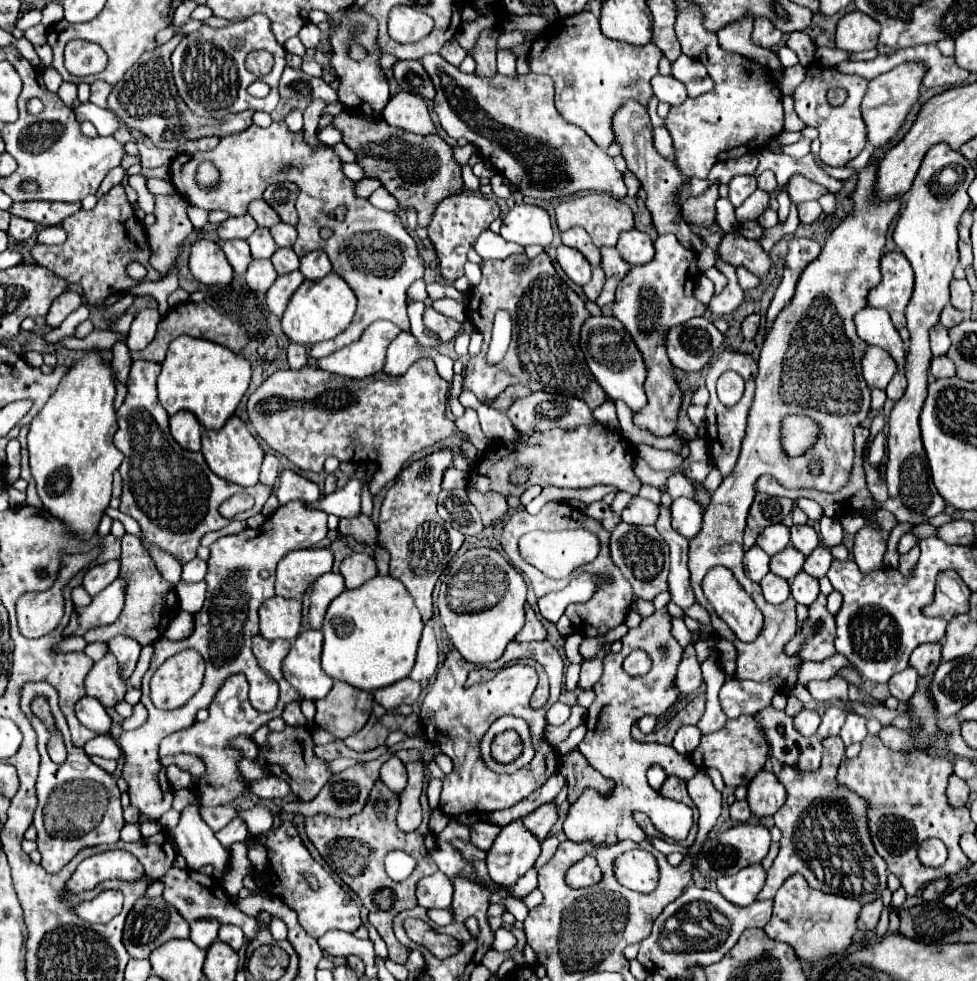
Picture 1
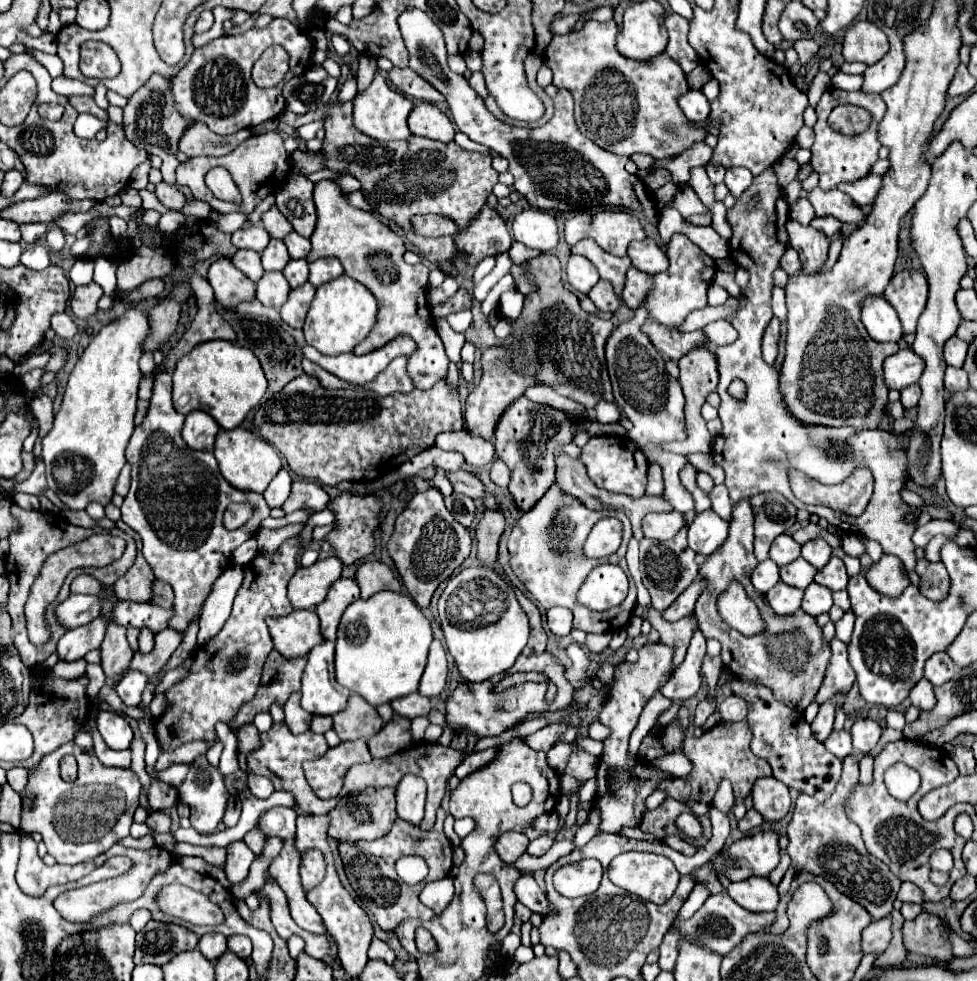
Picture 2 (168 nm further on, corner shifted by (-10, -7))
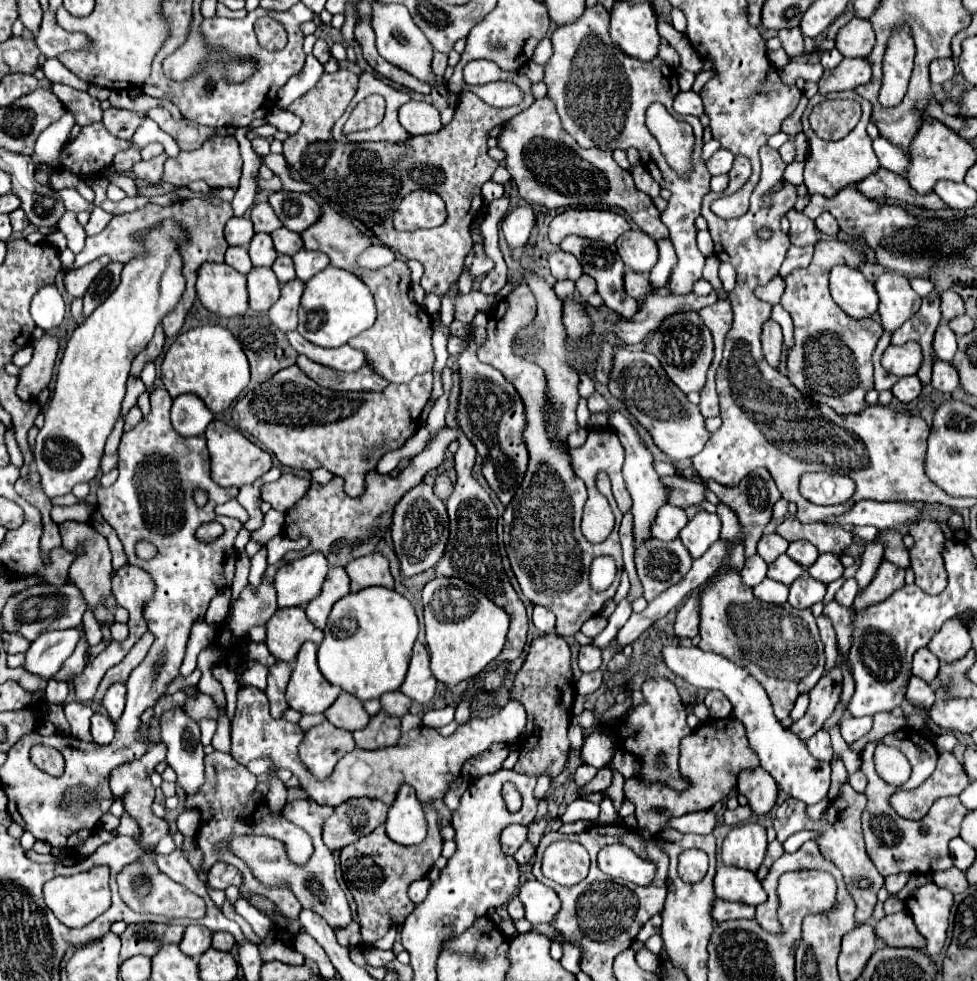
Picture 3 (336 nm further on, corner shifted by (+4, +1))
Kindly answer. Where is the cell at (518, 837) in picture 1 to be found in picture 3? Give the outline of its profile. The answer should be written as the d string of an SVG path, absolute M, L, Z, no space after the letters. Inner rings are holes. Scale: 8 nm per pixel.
M537 880L525 882L519 888L519 900L525 906L525 918L531 924L539 924L539 922L551 922L555 912L561 908L561 902L557 898L557 894L543 886Z

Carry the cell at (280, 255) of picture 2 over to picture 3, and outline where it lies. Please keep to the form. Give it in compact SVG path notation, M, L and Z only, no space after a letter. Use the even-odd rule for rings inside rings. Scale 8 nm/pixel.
M255 234L249 242L249 256L253 266L271 266L277 258L277 252L273 248L269 234Z

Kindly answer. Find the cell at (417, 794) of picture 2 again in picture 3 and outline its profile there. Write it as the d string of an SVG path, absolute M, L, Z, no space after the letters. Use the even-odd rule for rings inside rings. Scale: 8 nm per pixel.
M409 784L399 786L397 796L387 812L387 836L397 844L419 844L425 840L427 822L421 810L421 802L415 798L415 790Z

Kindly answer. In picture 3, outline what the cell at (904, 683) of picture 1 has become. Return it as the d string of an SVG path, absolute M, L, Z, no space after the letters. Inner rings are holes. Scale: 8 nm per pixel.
M911 676L905 696L913 706L923 708L923 710L929 710L931 704L935 702L935 692L931 690L931 686L927 682L923 682L921 678L917 678L917 676Z

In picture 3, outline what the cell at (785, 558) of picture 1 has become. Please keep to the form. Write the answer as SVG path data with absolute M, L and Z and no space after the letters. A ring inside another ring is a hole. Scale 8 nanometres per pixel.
M781 554L775 562L769 564L767 576L789 586L789 584L793 584L793 580L797 580L803 572L805 572L805 568L803 568L801 564L797 564L795 560L791 560L787 554Z

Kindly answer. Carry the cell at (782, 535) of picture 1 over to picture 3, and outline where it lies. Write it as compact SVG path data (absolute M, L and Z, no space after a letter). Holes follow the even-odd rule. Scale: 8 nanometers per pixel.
M777 532L763 534L761 540L759 540L759 544L757 544L757 554L759 554L767 564L771 564L773 560L777 560L777 558L787 550L787 546L789 546L789 542L787 542L783 536L779 536Z

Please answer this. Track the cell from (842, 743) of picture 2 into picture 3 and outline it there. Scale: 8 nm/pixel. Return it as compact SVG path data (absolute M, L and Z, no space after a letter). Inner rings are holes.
M819 730L813 738L807 740L807 746L809 746L809 752L811 752L817 760L829 762L831 756L833 756L833 748L831 748L831 740L829 740L827 730Z

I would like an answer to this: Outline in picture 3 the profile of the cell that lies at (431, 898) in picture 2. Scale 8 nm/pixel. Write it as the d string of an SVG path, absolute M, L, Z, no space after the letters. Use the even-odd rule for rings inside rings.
M425 876L425 878L421 878L421 880L415 880L415 882L409 886L409 898L411 898L415 904L423 902L423 900L425 900L425 896L427 896L429 886L431 886L431 882L429 882L429 878L427 878L427 876Z

